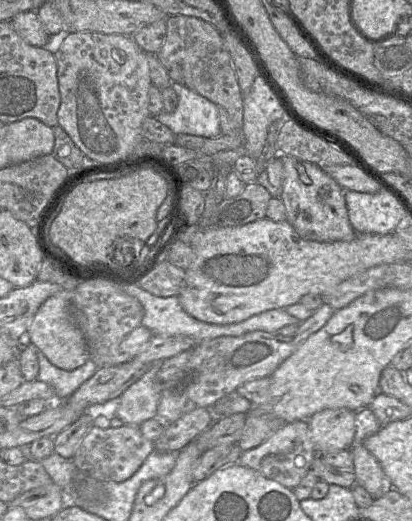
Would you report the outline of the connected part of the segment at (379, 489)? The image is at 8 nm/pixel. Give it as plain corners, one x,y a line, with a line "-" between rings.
364,446
353,447
351,453
357,485
362,486
374,499
392,489
379,462

